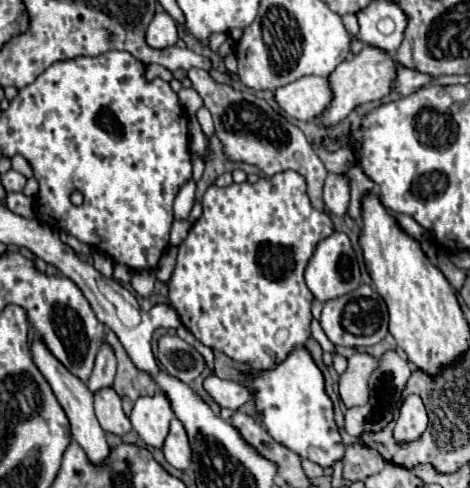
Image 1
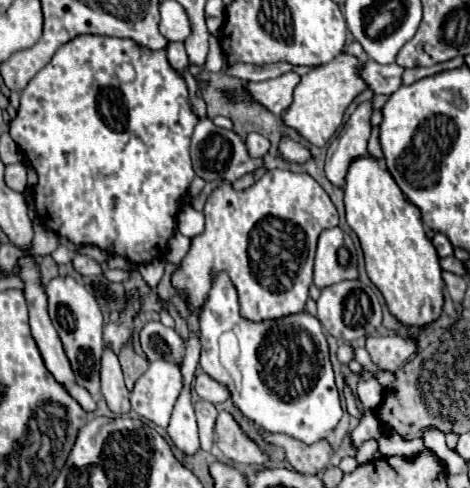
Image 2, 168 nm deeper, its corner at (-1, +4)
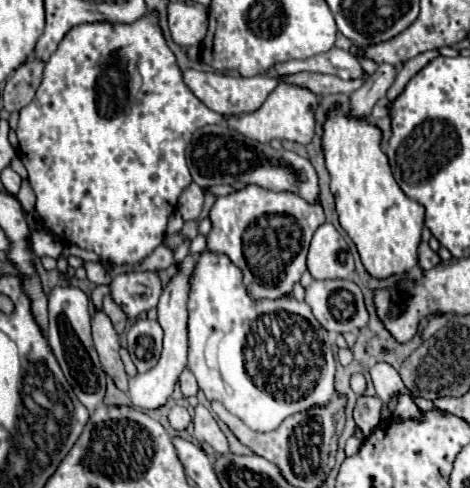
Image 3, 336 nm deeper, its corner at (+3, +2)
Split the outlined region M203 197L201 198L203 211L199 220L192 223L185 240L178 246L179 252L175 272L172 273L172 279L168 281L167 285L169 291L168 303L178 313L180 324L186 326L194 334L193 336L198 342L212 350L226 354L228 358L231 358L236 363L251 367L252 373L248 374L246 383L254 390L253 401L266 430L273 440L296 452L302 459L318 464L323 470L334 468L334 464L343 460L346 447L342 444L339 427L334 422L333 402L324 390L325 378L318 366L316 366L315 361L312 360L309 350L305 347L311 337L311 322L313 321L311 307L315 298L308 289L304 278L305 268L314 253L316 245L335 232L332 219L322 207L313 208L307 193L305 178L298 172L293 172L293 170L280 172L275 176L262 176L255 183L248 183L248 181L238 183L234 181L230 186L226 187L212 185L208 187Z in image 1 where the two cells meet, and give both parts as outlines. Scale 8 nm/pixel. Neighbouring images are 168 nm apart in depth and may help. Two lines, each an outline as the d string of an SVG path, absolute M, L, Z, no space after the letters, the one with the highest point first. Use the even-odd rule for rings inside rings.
M293 170L280 172L275 176L262 176L255 183L234 181L226 187L212 185L208 187L203 197L201 198L203 211L199 220L192 223L185 240L178 246L179 252L175 272L172 273L172 279L168 281L167 285L169 291L168 303L178 313L180 324L186 326L194 334L194 338L204 346L226 354L236 363L249 365L252 373L276 368L278 364L287 360L288 356L292 355L292 352L295 352L297 348L305 347L311 337L311 322L313 321L311 307L315 298L306 285L304 272L316 245L335 232L332 219L322 207L313 208L307 193L305 178L298 172L293 172Z
M302 347L276 368L248 374L246 383L254 390L253 401L273 440L326 470L343 460L346 447L334 422L333 402L324 390L324 379L309 350Z

